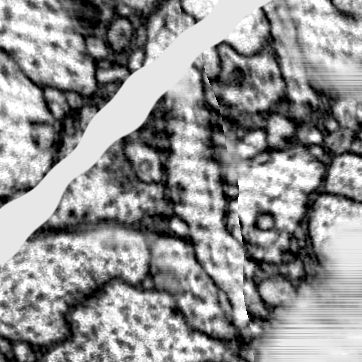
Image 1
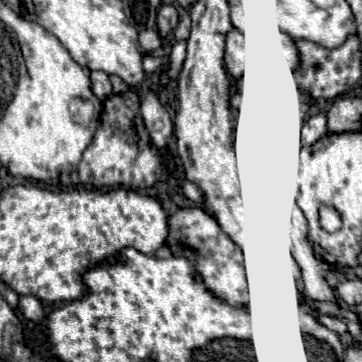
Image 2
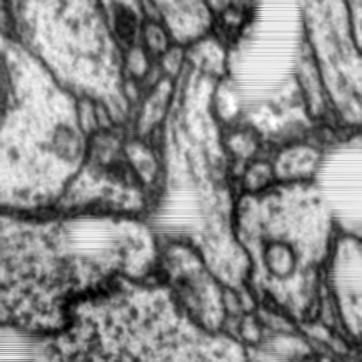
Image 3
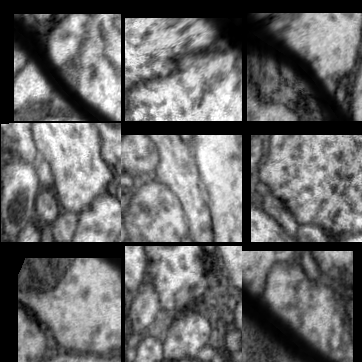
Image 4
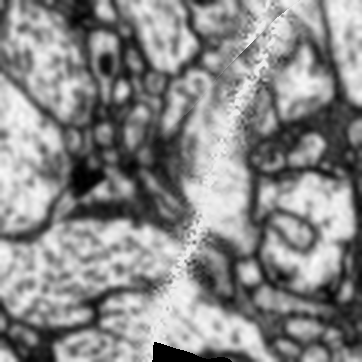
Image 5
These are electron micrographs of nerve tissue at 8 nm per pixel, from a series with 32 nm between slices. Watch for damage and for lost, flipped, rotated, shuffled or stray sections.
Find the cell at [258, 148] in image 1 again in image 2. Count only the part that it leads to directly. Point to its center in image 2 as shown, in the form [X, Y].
[315, 129]

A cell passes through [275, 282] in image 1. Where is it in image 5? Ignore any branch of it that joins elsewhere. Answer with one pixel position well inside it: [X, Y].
[304, 330]

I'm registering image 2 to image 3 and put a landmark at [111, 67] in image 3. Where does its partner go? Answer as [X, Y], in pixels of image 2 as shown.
[128, 48]

